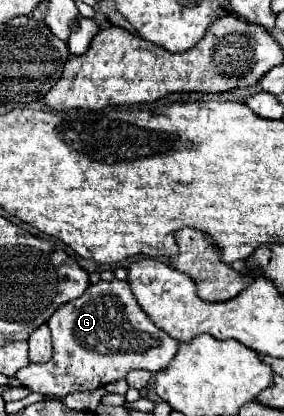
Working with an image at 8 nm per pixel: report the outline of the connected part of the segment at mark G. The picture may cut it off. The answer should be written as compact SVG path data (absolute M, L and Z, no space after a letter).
M99 281L95 285L89 285L87 291L77 297L75 301L63 303L53 317L47 321L51 335L53 335L53 357L51 361L37 365L29 363L27 367L19 369L17 379L23 387L29 387L35 393L41 395L55 395L55 397L67 397L77 391L93 391L97 387L103 387L107 383L123 379L131 369L147 369L151 373L161 371L177 353L179 341L169 337L165 331L157 329L151 319L145 315L145 311L135 303L135 297L131 297L131 289L127 281Z

